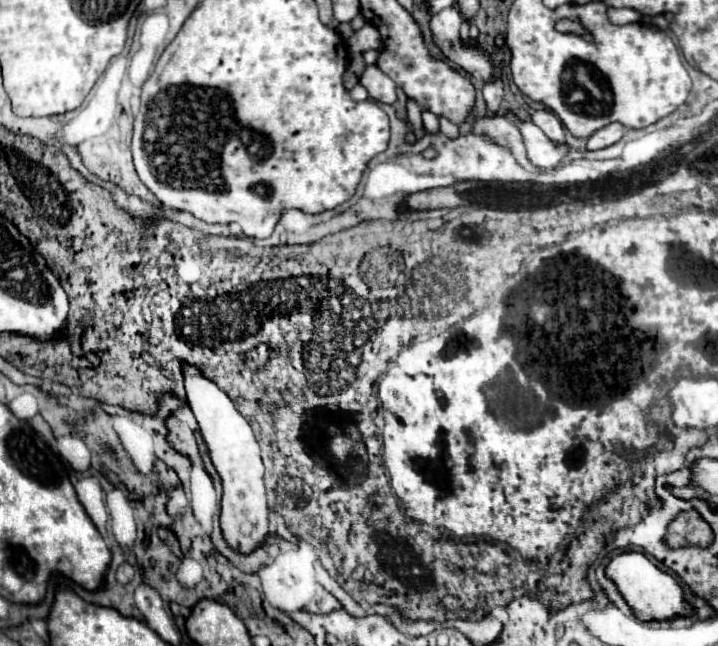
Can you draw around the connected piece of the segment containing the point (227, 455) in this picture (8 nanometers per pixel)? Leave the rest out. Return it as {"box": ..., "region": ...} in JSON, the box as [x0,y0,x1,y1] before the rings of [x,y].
{"box":[182,363,268,553],"region":[[[182,363],[182,375],[184,375],[184,389],[186,389],[186,403],[190,405],[198,427],[200,427],[200,437],[208,449],[208,457],[212,459],[212,465],[216,467],[220,479],[222,479],[222,511],[220,511],[220,527],[224,533],[224,539],[228,545],[240,553],[250,553],[254,551],[268,535],[268,505],[266,505],[266,491],[264,491],[264,465],[260,459],[260,445],[252,433],[250,423],[240,415],[234,399],[222,391],[214,381],[210,381],[196,365]]]}

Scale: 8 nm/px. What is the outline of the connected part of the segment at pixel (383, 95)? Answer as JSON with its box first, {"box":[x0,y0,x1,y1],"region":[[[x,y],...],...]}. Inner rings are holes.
{"box":[360,65,398,105],"region":[[[368,65],[366,67],[364,75],[360,77],[360,83],[368,89],[370,97],[376,99],[376,101],[390,103],[390,105],[394,105],[398,101],[398,97],[396,97],[396,85],[376,65]]]}

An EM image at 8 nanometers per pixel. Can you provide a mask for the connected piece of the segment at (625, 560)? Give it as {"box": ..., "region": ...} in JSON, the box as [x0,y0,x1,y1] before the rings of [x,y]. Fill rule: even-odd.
{"box":[606,551,694,621],"region":[[[624,551],[614,555],[606,565],[606,577],[612,579],[632,609],[634,617],[640,621],[668,621],[674,617],[692,617],[694,607],[686,601],[680,581],[660,565],[656,565],[648,555],[638,551]]]}

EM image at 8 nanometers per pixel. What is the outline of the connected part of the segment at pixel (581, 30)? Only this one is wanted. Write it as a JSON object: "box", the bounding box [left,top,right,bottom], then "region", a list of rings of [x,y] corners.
{"box":[556,19,594,41],"region":[[[562,19],[562,21],[558,21],[556,29],[558,29],[560,33],[578,33],[580,37],[586,37],[586,41],[594,41],[594,37],[590,37],[590,31],[588,31],[580,21]]]}

